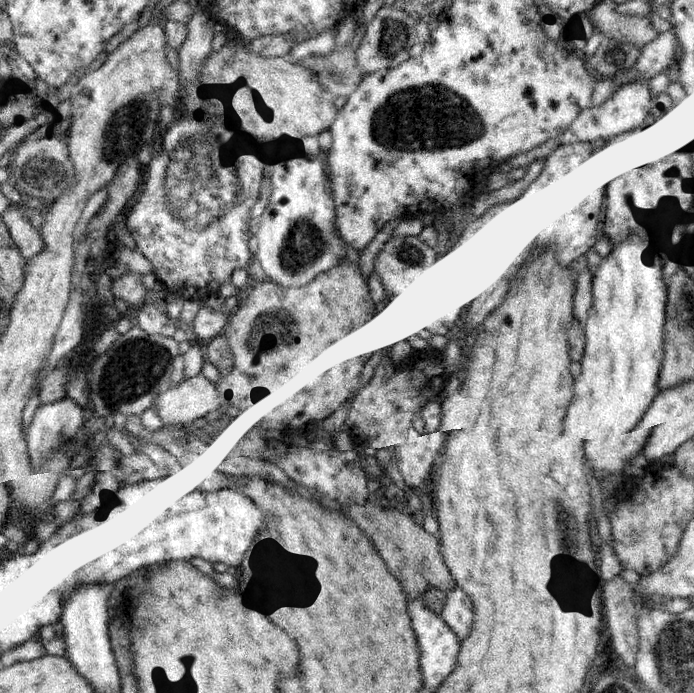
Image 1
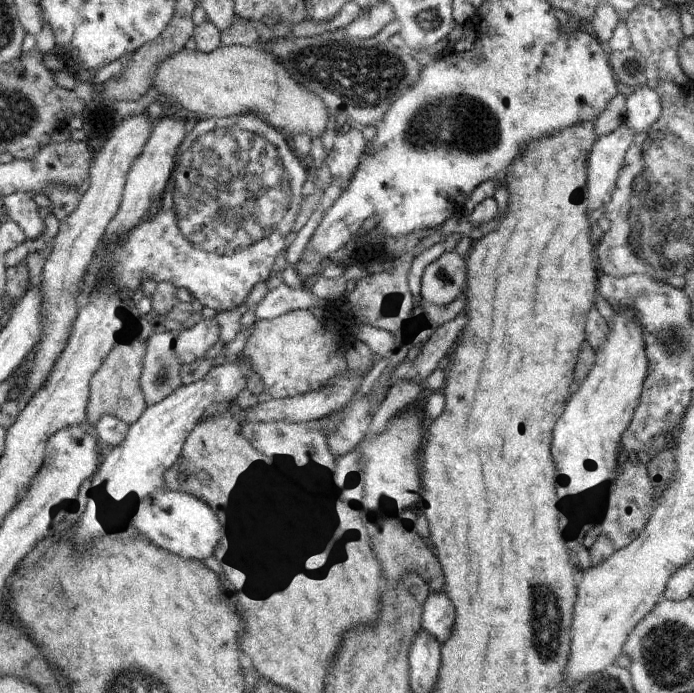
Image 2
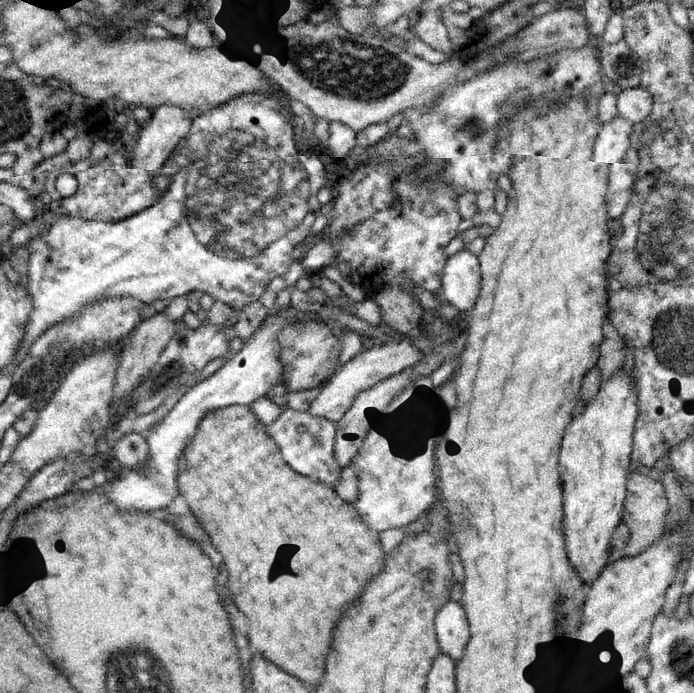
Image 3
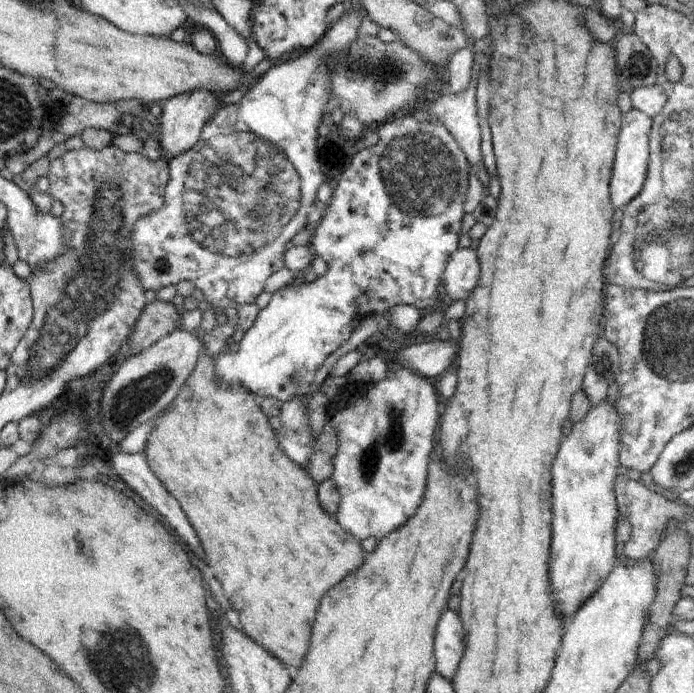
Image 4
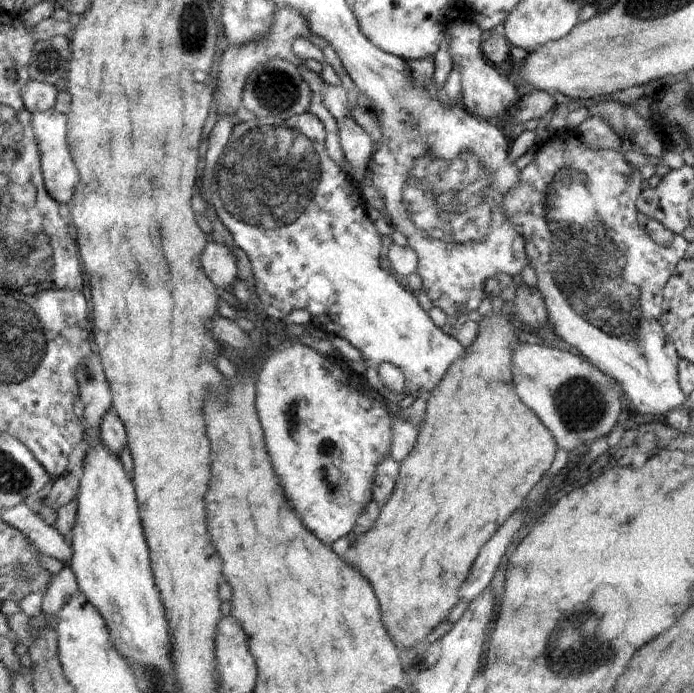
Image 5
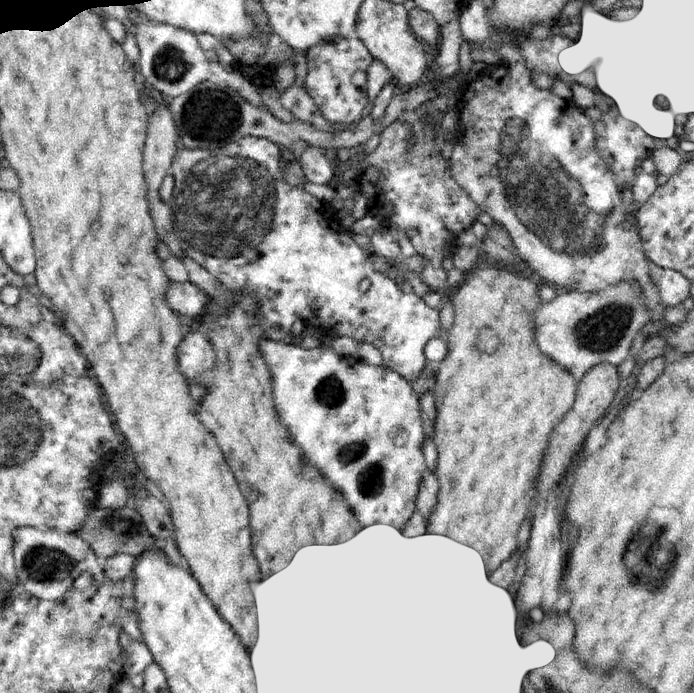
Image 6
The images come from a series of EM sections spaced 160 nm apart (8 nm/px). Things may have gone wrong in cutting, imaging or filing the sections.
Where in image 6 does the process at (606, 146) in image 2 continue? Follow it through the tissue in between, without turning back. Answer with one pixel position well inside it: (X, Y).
(1, 216)

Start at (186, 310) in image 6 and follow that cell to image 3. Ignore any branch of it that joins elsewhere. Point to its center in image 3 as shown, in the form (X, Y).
(460, 279)

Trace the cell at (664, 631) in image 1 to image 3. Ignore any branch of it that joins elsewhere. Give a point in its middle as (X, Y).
(681, 654)

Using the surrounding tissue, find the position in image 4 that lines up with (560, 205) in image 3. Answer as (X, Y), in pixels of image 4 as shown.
(551, 205)

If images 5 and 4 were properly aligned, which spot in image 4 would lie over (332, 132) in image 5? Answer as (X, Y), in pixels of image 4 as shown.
(361, 132)

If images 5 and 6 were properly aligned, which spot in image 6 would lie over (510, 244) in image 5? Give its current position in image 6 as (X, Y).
(479, 206)

